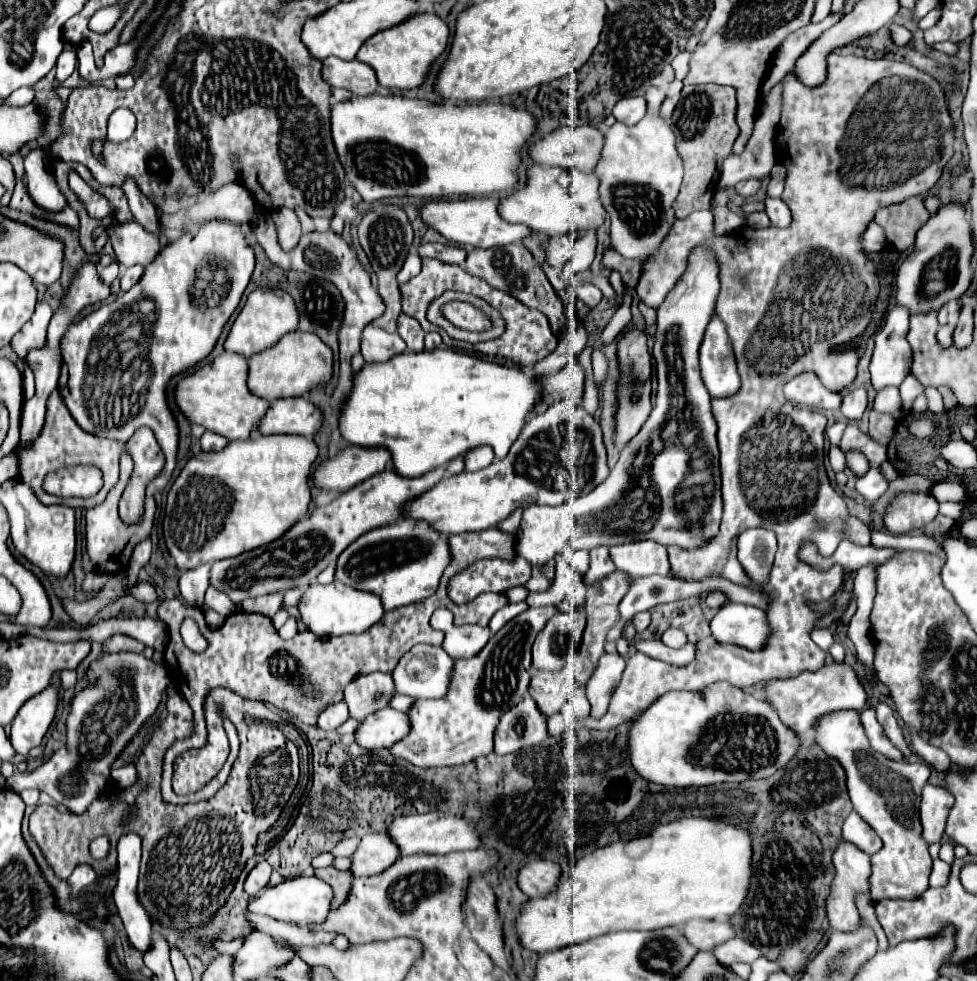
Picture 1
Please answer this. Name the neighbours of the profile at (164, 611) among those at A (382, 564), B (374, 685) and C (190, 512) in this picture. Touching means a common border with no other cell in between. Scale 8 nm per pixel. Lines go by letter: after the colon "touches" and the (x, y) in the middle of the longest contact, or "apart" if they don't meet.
A: touches (437, 585)
B: touches (362, 674)
C: apart

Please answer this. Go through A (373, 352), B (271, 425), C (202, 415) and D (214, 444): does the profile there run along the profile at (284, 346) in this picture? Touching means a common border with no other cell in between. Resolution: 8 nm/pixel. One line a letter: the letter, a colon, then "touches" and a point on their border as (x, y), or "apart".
A: apart
B: touches (288, 397)
C: touches (249, 389)
D: apart

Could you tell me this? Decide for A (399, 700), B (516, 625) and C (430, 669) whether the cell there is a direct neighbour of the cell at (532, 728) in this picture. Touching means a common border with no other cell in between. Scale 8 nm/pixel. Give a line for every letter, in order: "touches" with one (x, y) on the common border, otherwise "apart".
A: apart
B: touches (499, 721)
C: apart

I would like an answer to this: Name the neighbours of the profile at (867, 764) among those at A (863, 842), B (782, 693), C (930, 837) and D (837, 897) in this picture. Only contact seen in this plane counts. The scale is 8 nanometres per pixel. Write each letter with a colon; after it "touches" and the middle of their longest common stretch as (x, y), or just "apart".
A: touches (872, 829)
B: touches (831, 713)
C: touches (919, 815)
D: touches (870, 875)

